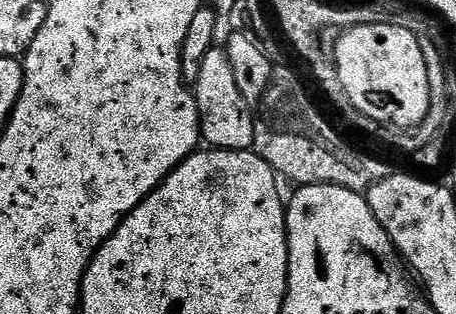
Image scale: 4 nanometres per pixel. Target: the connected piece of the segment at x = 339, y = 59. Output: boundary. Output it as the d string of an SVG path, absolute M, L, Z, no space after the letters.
M398 23L354 25L340 35L337 46L331 49L331 60L352 108L361 112L362 118L398 130L412 130L420 124L429 105L427 63L421 37Z

